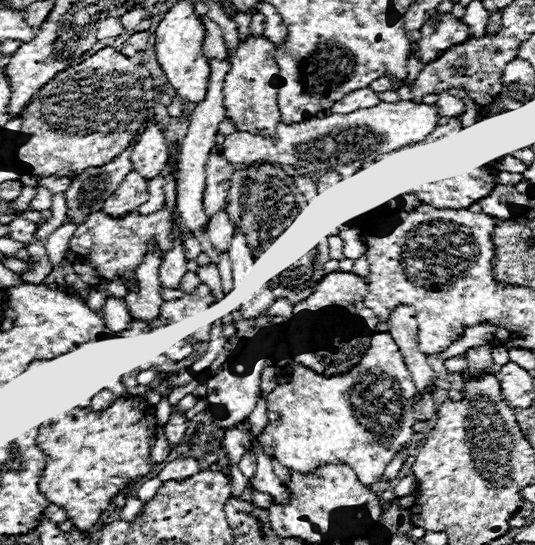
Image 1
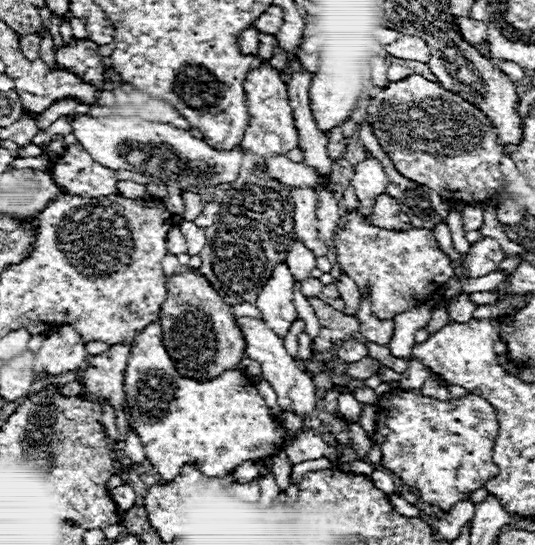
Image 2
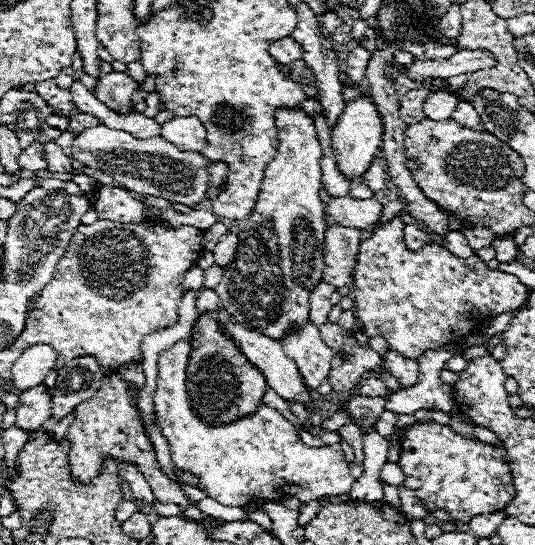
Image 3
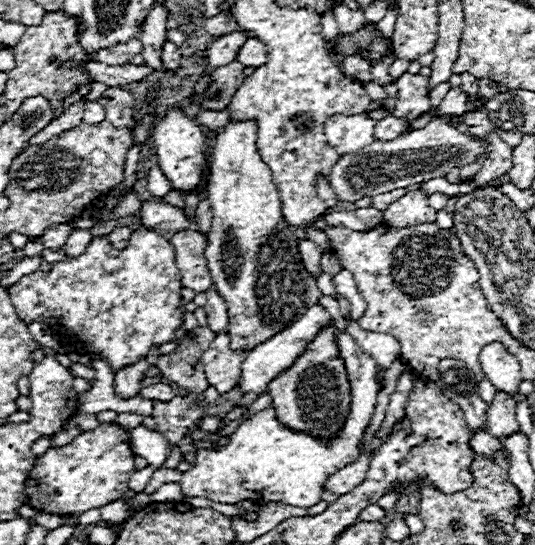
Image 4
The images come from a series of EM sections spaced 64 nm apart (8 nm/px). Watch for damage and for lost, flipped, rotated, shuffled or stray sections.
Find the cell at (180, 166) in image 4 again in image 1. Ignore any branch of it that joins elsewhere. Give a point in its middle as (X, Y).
(179, 37)

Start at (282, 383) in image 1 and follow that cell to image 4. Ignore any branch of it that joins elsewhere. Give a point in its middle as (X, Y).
(279, 465)

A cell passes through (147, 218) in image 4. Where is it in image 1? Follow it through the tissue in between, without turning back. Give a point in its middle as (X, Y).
(341, 143)

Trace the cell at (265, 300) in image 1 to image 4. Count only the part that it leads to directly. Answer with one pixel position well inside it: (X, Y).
(222, 366)

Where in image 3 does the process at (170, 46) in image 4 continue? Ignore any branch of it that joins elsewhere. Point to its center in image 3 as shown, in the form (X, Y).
(357, 63)

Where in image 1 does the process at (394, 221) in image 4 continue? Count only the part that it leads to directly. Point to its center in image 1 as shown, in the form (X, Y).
(464, 179)

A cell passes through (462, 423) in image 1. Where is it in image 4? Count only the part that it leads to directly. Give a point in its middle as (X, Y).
(485, 511)

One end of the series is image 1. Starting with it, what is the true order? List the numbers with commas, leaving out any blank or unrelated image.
1, 2, 3, 4

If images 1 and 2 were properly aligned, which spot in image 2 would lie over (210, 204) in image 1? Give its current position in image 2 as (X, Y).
(307, 225)

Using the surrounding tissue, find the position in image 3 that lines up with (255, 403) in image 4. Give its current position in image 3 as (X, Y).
(279, 403)

